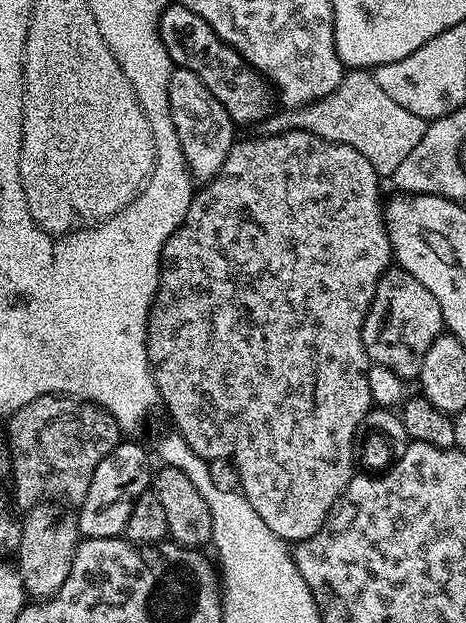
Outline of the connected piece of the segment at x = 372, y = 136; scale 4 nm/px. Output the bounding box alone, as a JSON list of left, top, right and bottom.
[252,69,428,177]

